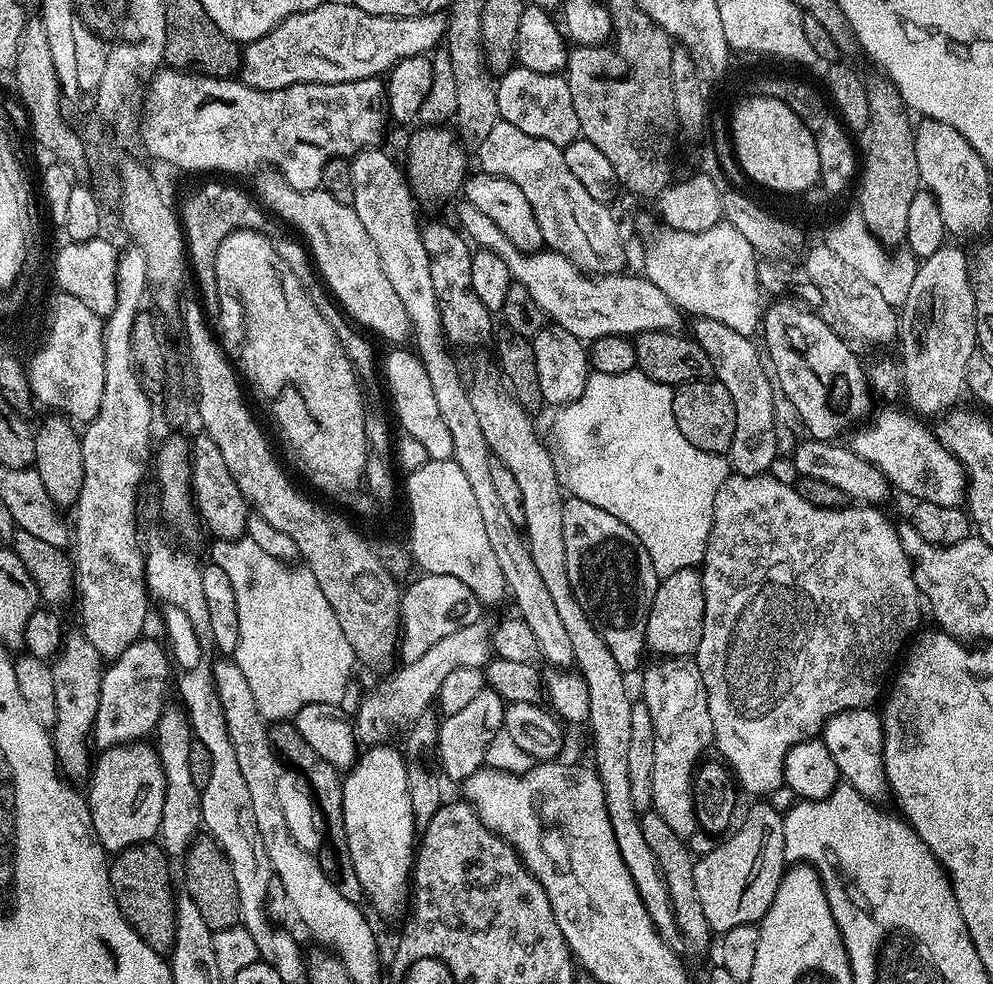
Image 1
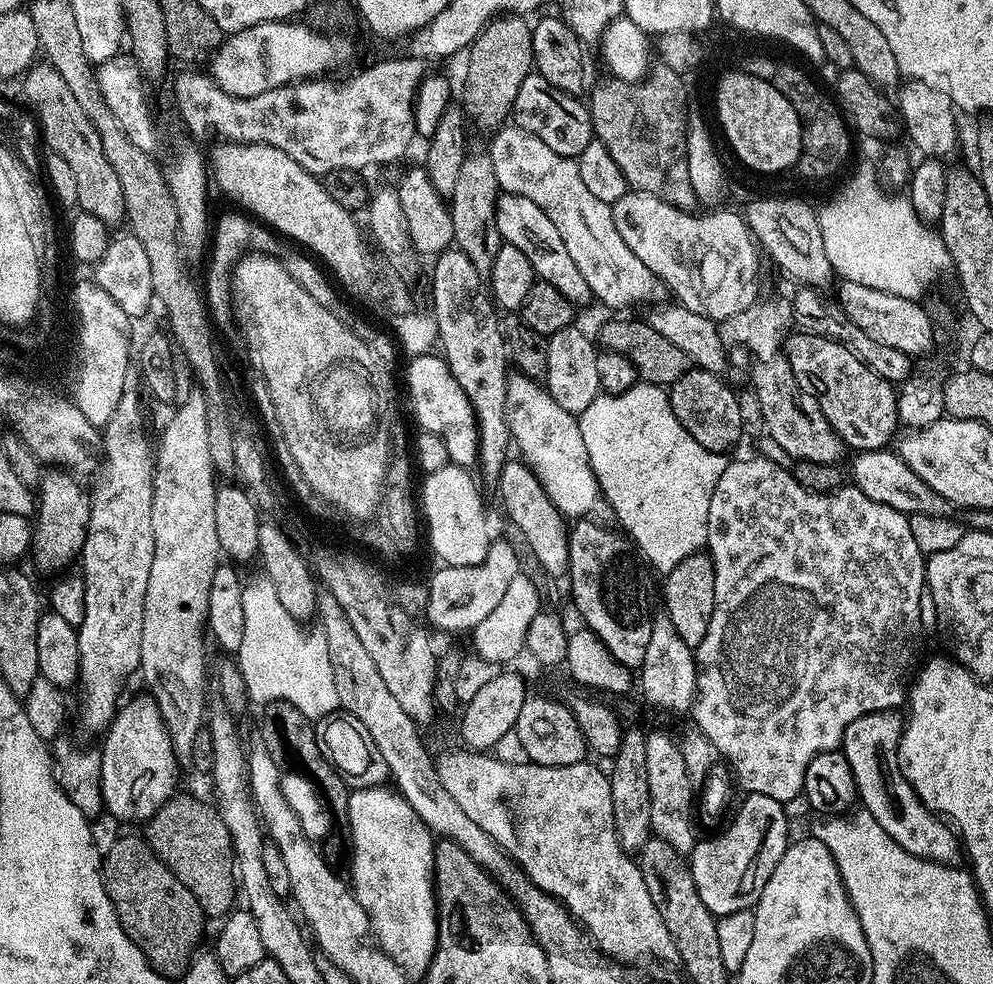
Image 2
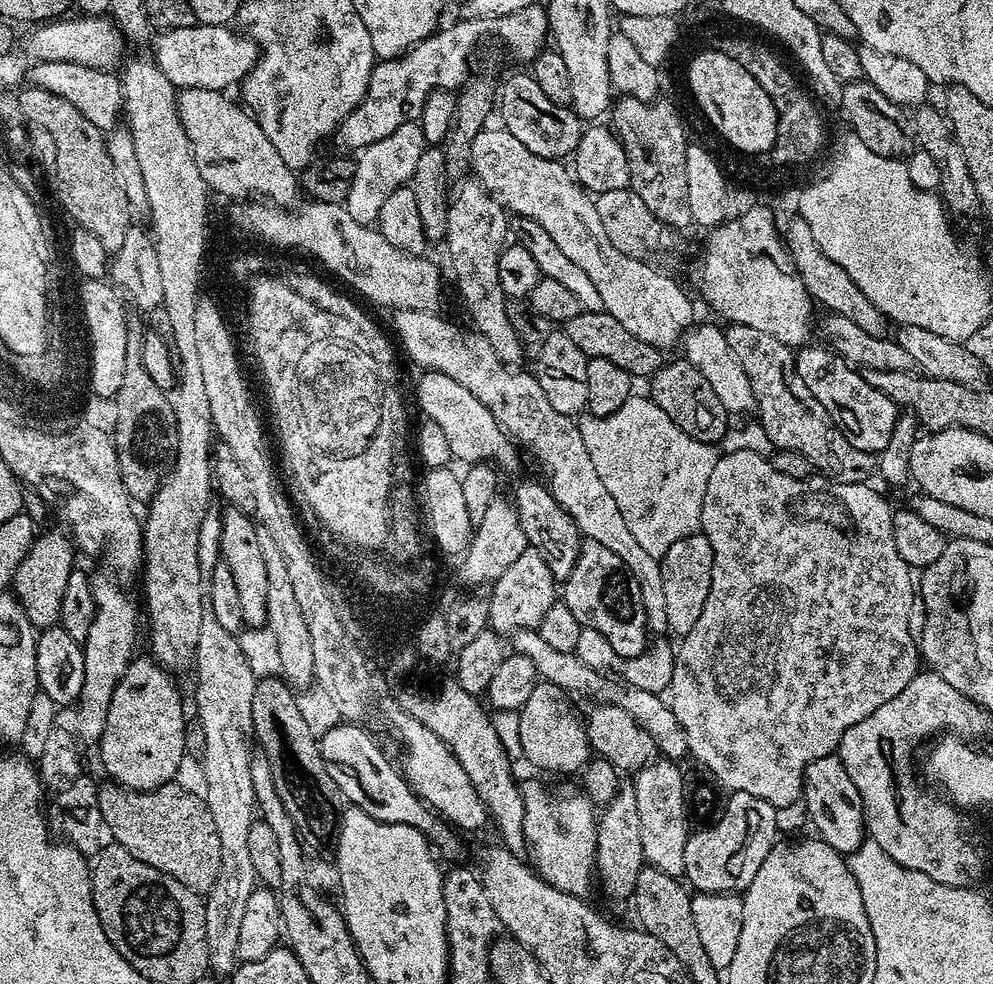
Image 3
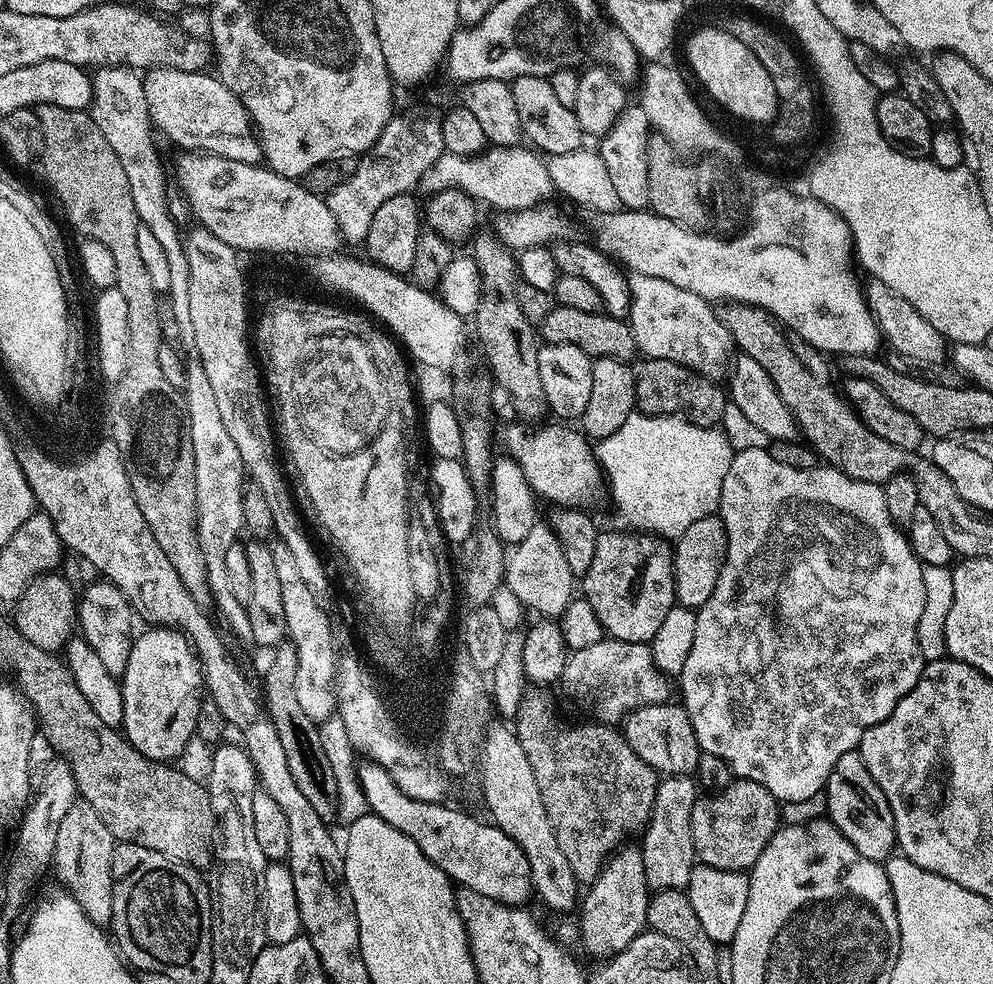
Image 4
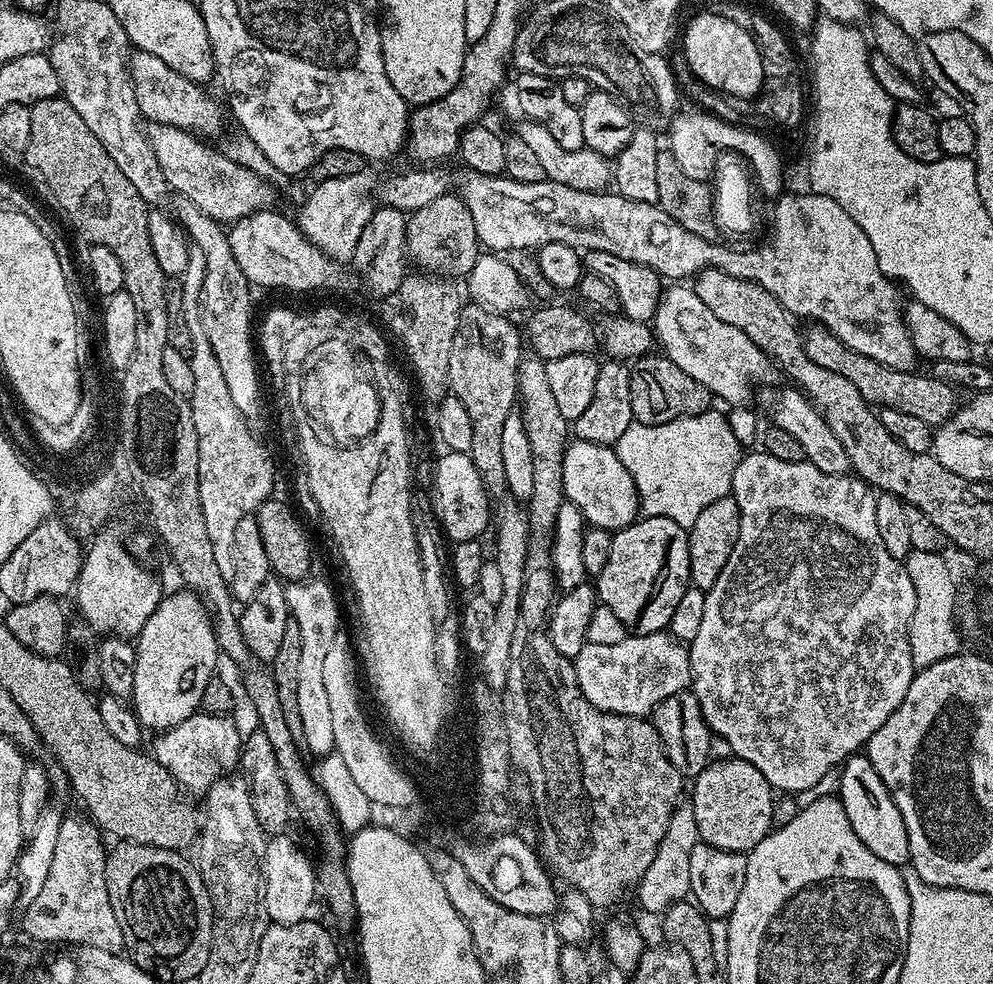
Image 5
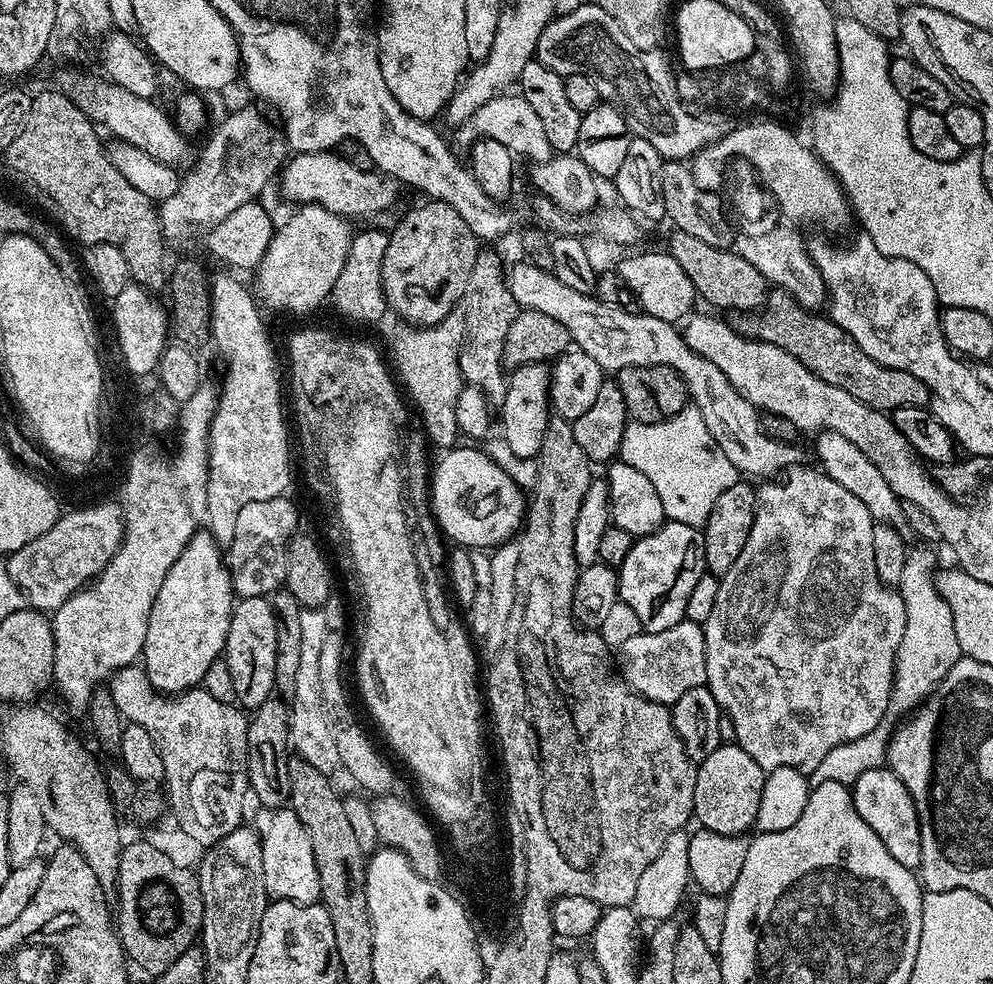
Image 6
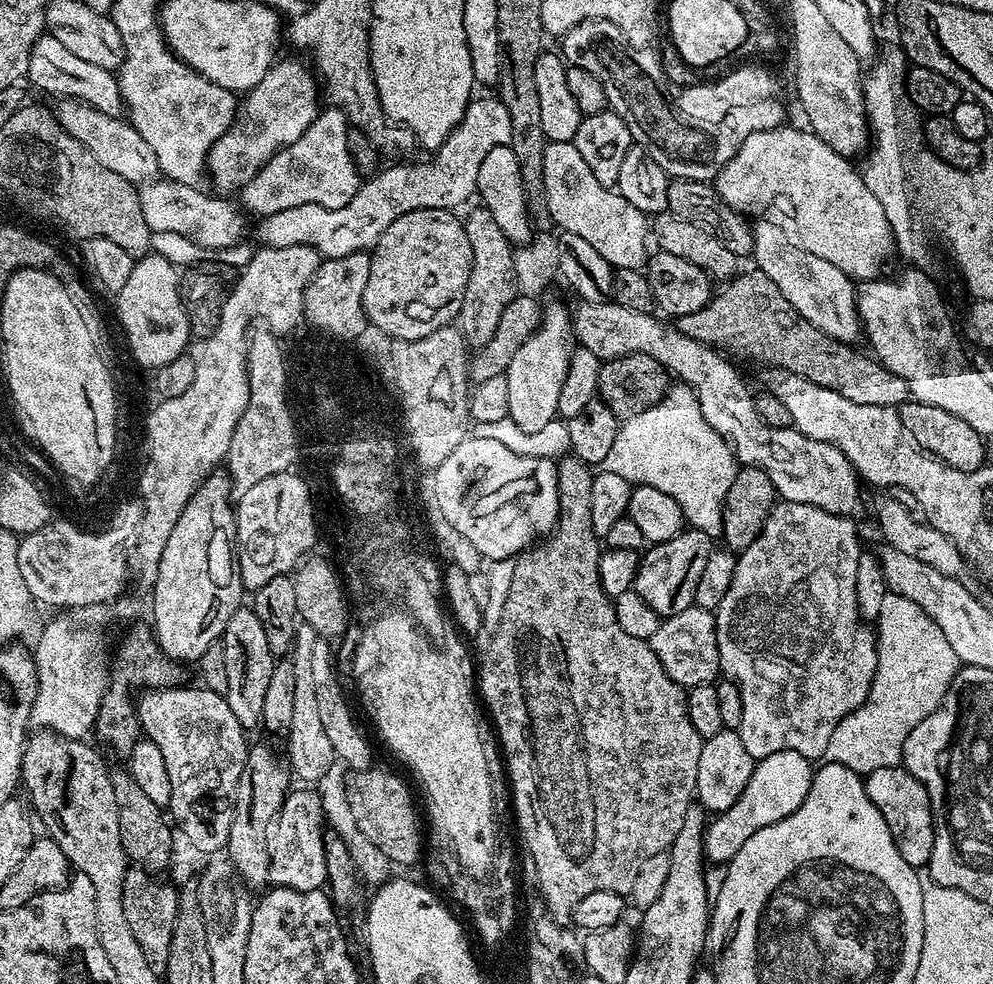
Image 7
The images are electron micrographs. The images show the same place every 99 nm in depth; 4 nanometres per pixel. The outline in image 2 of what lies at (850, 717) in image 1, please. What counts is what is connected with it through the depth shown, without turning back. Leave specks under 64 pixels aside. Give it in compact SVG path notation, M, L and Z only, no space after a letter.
M896 710L868 712L846 726L842 751L854 774L859 803L864 803L861 804L863 811L869 812L878 826L882 826L882 830L886 830L886 834L890 834L890 838L902 846L902 850L921 856L924 860L933 860L935 864L955 865L959 861L956 859L962 856L962 848L953 829L943 819L929 812L916 797L916 791L910 782L904 780L896 763L901 731L902 716Z

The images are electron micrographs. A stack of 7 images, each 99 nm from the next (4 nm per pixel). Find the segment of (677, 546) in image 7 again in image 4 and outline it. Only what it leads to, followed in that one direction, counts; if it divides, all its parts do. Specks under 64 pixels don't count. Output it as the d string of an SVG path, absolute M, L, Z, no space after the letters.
M655 536L653 540L628 540L628 548L632 548L632 560L636 560L636 572L644 572L644 576L628 576L628 592L632 592L632 584L636 584L636 592L640 592L640 584L644 584L644 600L636 596L636 600L612 600L612 596L600 596L600 592L624 592L624 584L620 584L620 576L582 577L583 595L594 606L594 614L598 614L598 622L602 622L605 633L611 639L625 640L635 644L648 644L662 624L676 599L676 579L672 573L673 545L665 537Z

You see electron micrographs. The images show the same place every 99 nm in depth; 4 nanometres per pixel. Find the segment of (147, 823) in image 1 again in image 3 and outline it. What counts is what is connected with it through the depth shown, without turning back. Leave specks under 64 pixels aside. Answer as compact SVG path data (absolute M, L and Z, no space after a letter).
M140 659L129 664L112 695L98 749L100 760L115 783L135 792L153 792L177 779L176 771L186 757L184 700L169 669L155 659Z

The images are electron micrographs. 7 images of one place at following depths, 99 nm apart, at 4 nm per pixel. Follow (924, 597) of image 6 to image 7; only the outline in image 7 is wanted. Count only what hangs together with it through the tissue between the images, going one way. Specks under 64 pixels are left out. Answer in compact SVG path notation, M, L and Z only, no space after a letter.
M891 590L887 591L876 622L878 666L875 668L867 702L858 710L848 714L834 728L822 757L827 764L846 766L861 776L868 775L874 770L901 765L906 738L910 731L940 708L940 704L948 693L950 682L960 669L954 648L942 633L941 627L917 603L904 595L898 595Z

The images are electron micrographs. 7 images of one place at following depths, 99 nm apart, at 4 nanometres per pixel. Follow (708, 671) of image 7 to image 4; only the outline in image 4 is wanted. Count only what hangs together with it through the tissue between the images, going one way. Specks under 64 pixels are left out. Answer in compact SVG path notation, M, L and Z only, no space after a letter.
M605 638L594 642L594 646L586 646L577 652L569 651L565 662L562 683L564 688L576 700L581 700L590 711L593 712L595 719L600 722L616 722L647 704L663 704L673 695L674 688L668 685L669 677L664 674L662 669L655 664L652 657L652 650L648 644L635 644L625 640L614 640Z

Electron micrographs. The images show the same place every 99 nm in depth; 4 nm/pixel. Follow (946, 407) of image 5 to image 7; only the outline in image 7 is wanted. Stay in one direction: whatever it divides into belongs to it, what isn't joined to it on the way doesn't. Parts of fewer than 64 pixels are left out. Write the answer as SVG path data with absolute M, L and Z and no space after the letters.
M741 271L733 276L723 285L724 292L717 291L702 310L675 317L674 327L711 348L728 354L733 352L744 360L780 368L776 370L826 386L855 404L896 408L909 399L908 383L901 376L884 367L867 351L855 352L857 349L853 345L830 338L830 334L822 334L818 326L806 322L806 318L786 302L782 290L778 290L766 274L751 271Z

